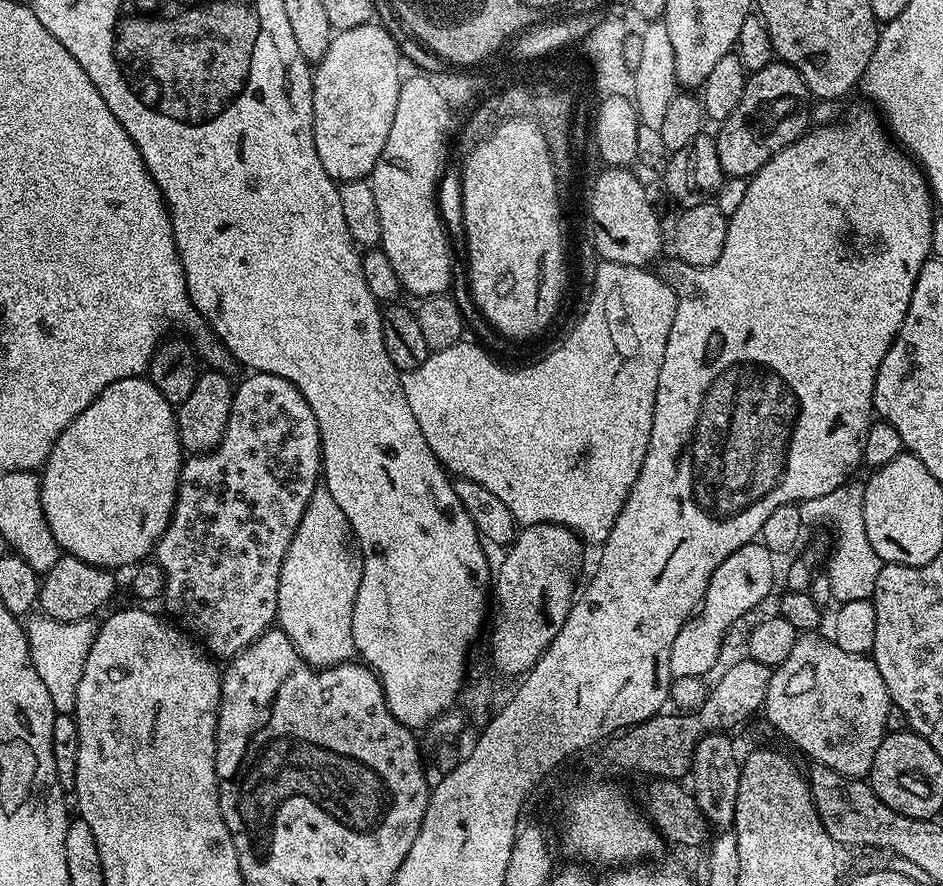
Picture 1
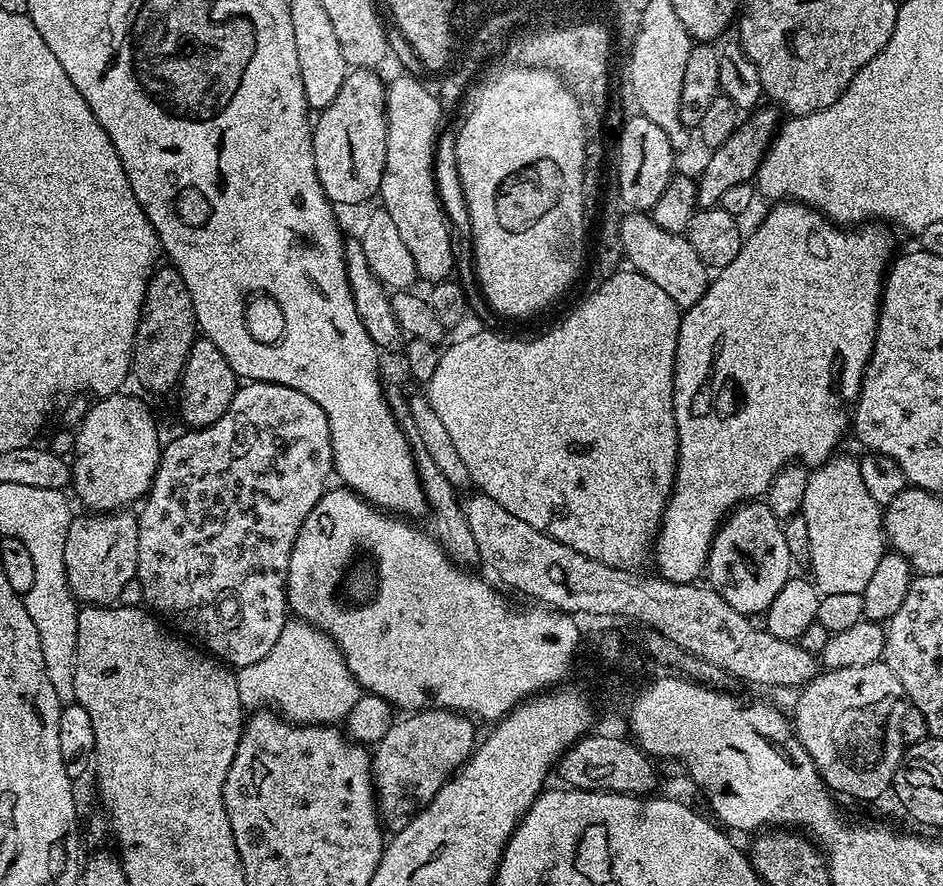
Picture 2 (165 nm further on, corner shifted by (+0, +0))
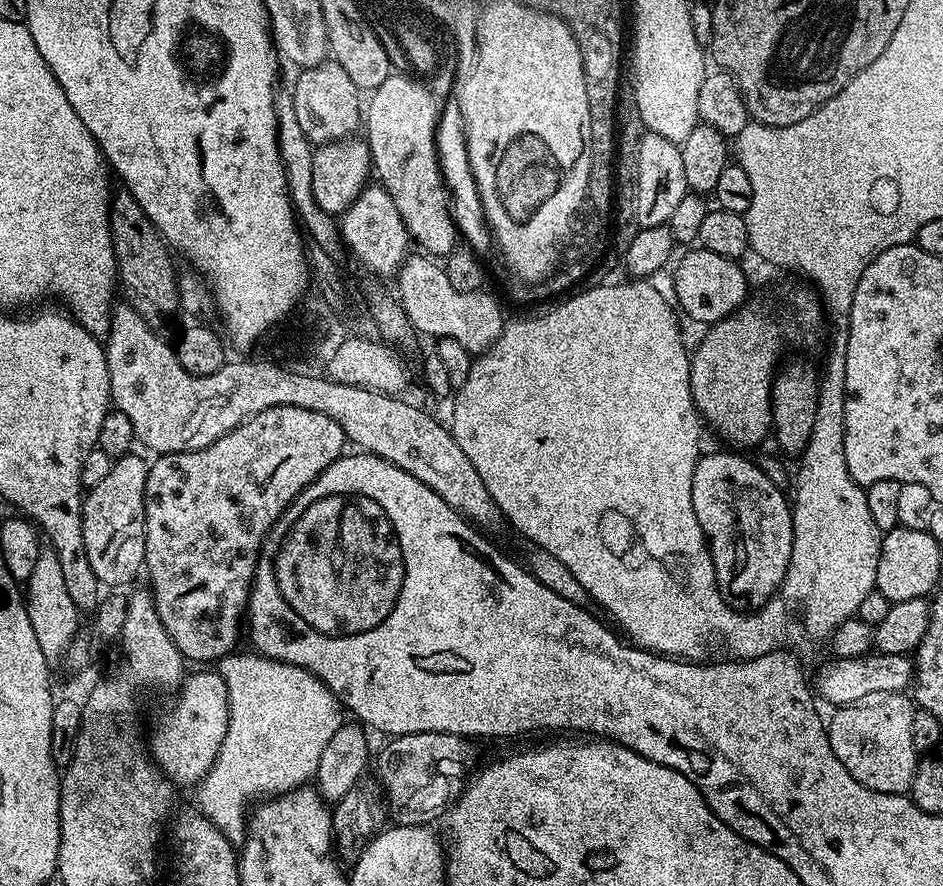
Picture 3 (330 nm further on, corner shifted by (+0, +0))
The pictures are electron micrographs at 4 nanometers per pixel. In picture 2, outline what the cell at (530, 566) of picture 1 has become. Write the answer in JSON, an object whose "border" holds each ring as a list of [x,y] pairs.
{"border":[[[426,708],[405,716],[408,716],[405,720],[397,719],[390,725],[386,734],[382,734],[382,738],[370,752],[376,807],[381,821],[389,829],[392,827],[392,830],[405,828],[431,802],[434,794],[438,794],[438,790],[451,778],[453,772],[471,756],[478,743],[475,728],[477,725],[473,717],[462,712],[452,712],[449,708]]]}

